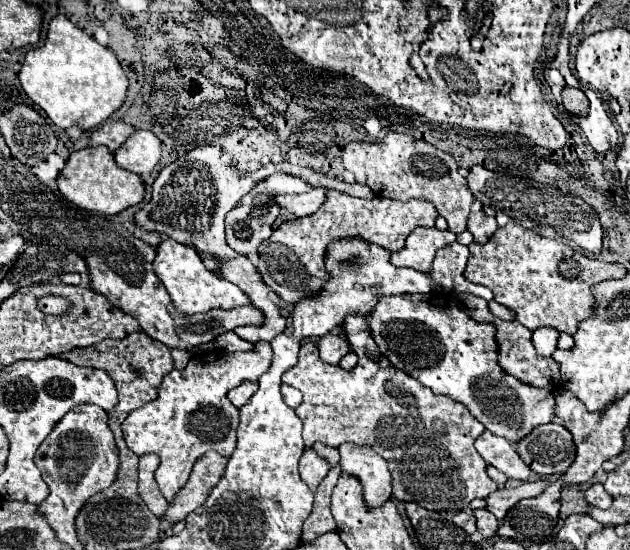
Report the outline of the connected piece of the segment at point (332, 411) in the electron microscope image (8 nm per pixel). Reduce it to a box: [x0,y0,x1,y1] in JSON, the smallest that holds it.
[282,315,498,513]

